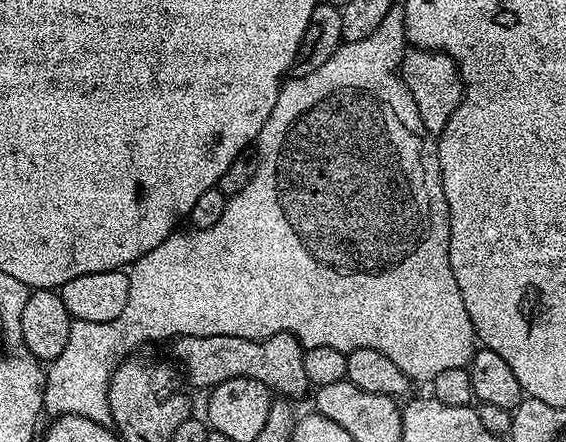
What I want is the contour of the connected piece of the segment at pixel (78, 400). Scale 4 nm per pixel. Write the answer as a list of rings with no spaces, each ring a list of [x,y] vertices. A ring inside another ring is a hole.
[[[75,321],[70,324],[68,343],[46,369],[44,411],[51,416],[81,415],[95,423],[110,425],[111,409],[108,407],[108,386],[112,372],[107,370],[107,350],[87,350],[75,346]]]

